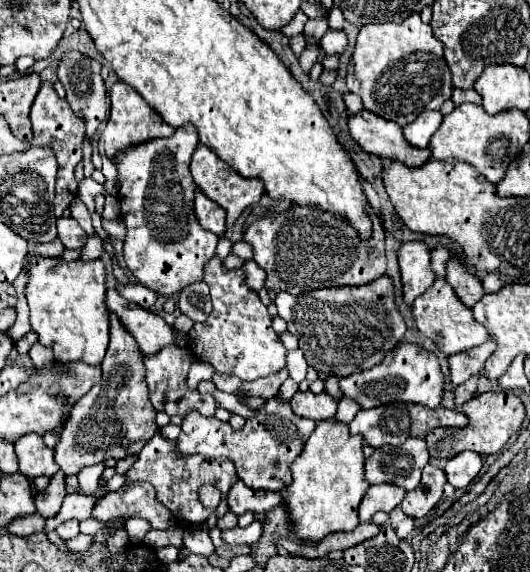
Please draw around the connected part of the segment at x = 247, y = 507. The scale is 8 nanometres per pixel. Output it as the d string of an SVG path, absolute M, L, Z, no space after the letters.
M237 480L229 494L227 494L227 504L229 510L237 516L245 514L245 512L253 512L253 514L263 514L273 510L275 506L279 506L283 500L281 494L277 492L263 492L263 490L249 490L241 480Z

